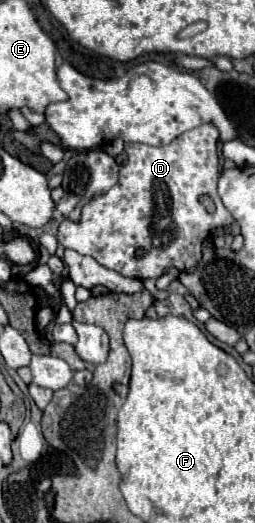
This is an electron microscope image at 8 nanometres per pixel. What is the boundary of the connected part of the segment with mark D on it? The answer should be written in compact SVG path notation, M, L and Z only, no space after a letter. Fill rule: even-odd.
M201 124L159 148L125 144L127 164L121 166L119 182L83 206L79 224L61 222L57 234L59 244L95 258L101 266L127 278L159 278L169 268L193 272L201 260L203 242L211 232L233 224L233 216L217 196L217 180L221 176L217 142L217 128ZM203 194L215 202L213 214L207 214L199 202ZM137 248L147 250L141 260L135 258Z

